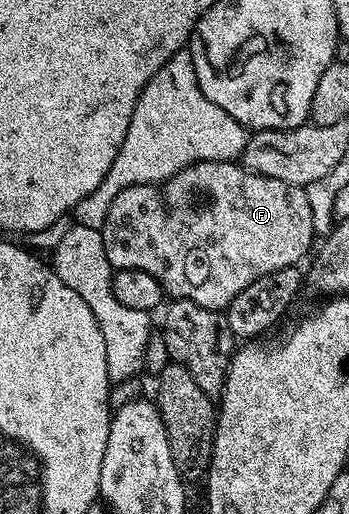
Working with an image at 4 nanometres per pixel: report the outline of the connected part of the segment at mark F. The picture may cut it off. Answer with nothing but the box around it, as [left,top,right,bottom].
[101,161,315,311]

